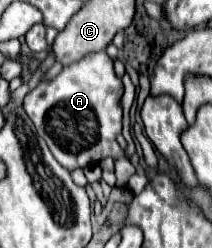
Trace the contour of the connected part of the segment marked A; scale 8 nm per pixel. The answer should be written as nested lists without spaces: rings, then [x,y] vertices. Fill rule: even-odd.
[[[95,52],[65,66],[53,80],[39,82],[25,96],[23,108],[55,160],[71,172],[75,168],[85,168],[87,164],[97,164],[107,156],[123,160],[123,150],[115,140],[121,132],[123,118],[121,96],[123,82],[113,72],[113,60],[105,52]]]

